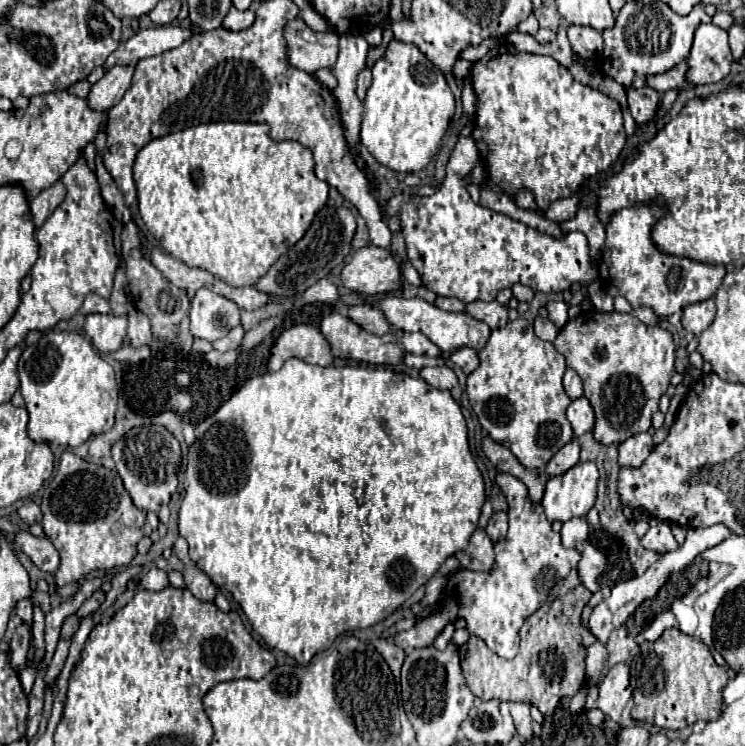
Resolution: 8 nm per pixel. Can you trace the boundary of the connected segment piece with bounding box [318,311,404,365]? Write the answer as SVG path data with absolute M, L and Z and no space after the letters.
M332 311L332 313L324 315L320 319L318 329L324 335L324 339L328 341L332 355L340 357L340 359L352 359L352 361L362 361L362 363L372 363L372 365L396 365L404 357L404 351L400 349L396 333L386 333L382 337L372 335L372 333L360 329L354 321L350 321L340 311Z

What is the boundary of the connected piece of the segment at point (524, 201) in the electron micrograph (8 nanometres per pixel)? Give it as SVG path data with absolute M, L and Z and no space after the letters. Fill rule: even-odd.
M522 189L514 201L516 201L516 205L522 207L522 209L530 209L530 211L536 209L536 205L534 205L534 197L532 197L532 193L530 193L528 189Z

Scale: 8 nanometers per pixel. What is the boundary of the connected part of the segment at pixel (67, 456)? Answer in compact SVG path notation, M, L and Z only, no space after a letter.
M64 451L60 467L42 495L42 527L60 553L60 567L54 573L56 589L78 581L94 569L128 565L136 555L136 543L144 537L146 513L136 509L116 471L88 463L72 451Z

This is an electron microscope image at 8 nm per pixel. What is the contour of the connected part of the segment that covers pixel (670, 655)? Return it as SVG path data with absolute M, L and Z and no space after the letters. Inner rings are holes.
M666 629L660 639L640 645L640 661L632 669L632 717L652 721L664 729L684 729L696 721L714 721L722 715L722 689L728 683L724 667L716 665L708 647L684 635L680 629Z

